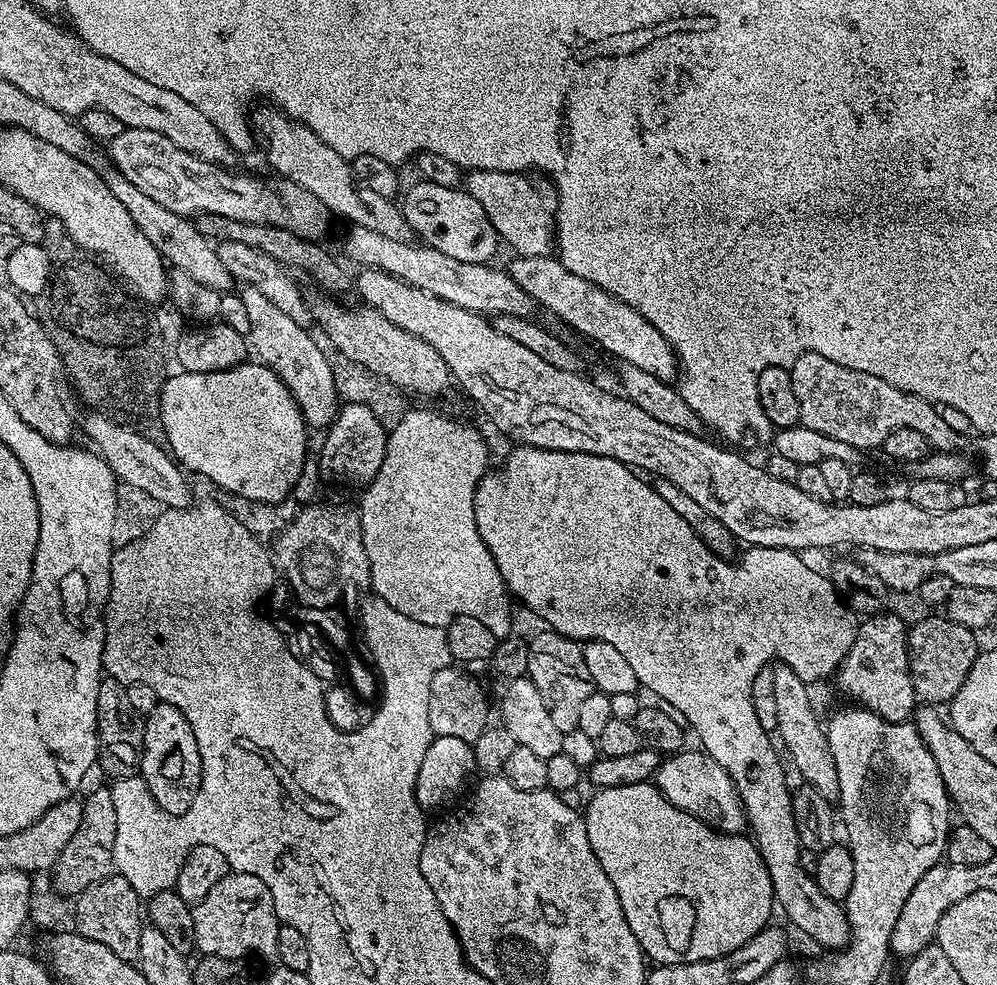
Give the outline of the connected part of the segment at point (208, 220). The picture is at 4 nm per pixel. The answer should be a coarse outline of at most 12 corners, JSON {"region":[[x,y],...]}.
{"region":[[197,213],[198,234],[241,242],[287,269],[319,291],[340,294],[350,276],[323,248],[288,228]]}

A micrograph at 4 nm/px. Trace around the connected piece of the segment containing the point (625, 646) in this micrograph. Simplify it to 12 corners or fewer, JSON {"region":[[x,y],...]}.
{"region":[[516,446],[472,503],[509,593],[610,642],[734,782],[775,907],[800,865],[758,670],[858,620],[790,548],[714,555],[614,458]]}

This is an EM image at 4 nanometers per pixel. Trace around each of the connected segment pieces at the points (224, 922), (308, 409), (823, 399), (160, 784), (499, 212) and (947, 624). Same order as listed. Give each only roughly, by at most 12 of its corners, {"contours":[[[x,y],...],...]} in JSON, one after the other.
{"contours":[[[232,872],[191,905],[197,953],[277,963],[262,878]],[[262,290],[238,294],[251,355],[280,376],[309,429],[342,407],[337,369]],[[807,352],[791,366],[800,424],[879,449],[918,430],[955,453],[931,400]],[[182,710],[144,717],[138,772],[161,810],[186,814],[202,762]],[[471,169],[464,188],[516,256],[546,256],[550,218],[528,180]],[[943,614],[908,629],[917,697],[944,706],[978,655],[977,633]]]}

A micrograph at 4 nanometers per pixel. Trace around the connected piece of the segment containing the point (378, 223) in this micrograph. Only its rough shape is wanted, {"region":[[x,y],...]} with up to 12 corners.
{"region":[[271,105],[251,113],[281,179],[333,217],[413,242],[404,209],[351,163]]}

